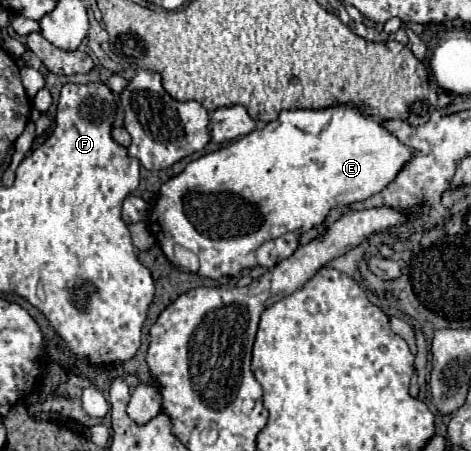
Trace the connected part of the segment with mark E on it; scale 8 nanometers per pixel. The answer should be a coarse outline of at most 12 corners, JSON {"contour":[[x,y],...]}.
{"contour":[[354,104],[284,110],[164,182],[198,276],[274,268],[412,150]]}

